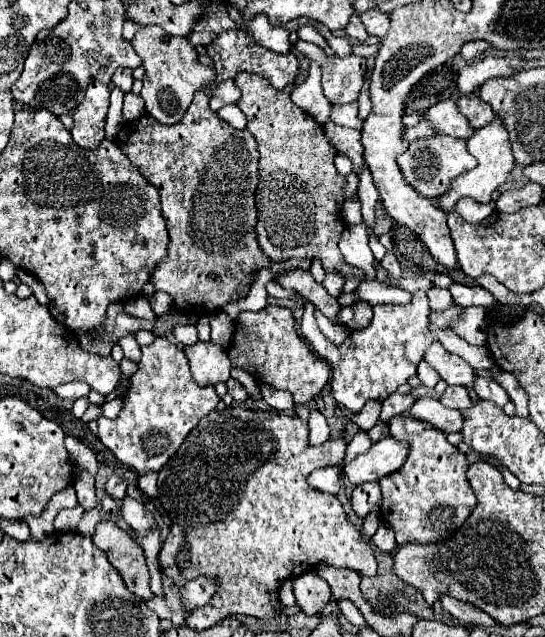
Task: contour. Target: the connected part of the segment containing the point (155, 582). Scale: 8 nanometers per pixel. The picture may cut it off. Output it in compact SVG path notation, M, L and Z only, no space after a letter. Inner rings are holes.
M152 529L145 537L141 537L136 532L132 534L136 542L144 550L146 563L150 569L150 588L159 597L164 597L164 591L161 581L161 571L158 563L158 555L161 549L160 529Z

